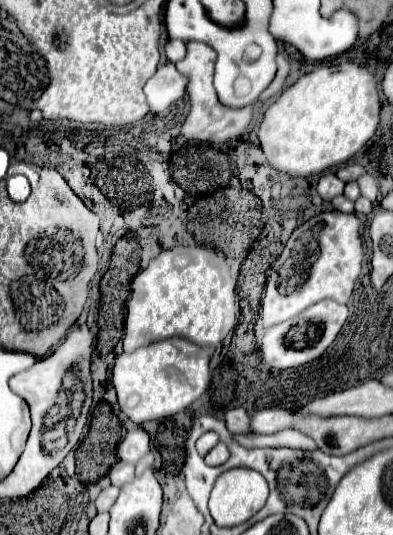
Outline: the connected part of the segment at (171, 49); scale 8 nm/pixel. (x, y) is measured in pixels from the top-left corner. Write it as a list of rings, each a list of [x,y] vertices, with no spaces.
[[[166,39],[166,43],[162,45],[162,51],[164,51],[164,55],[166,55],[166,59],[170,63],[176,63],[176,61],[180,61],[186,55],[184,43],[178,41],[178,39]]]

